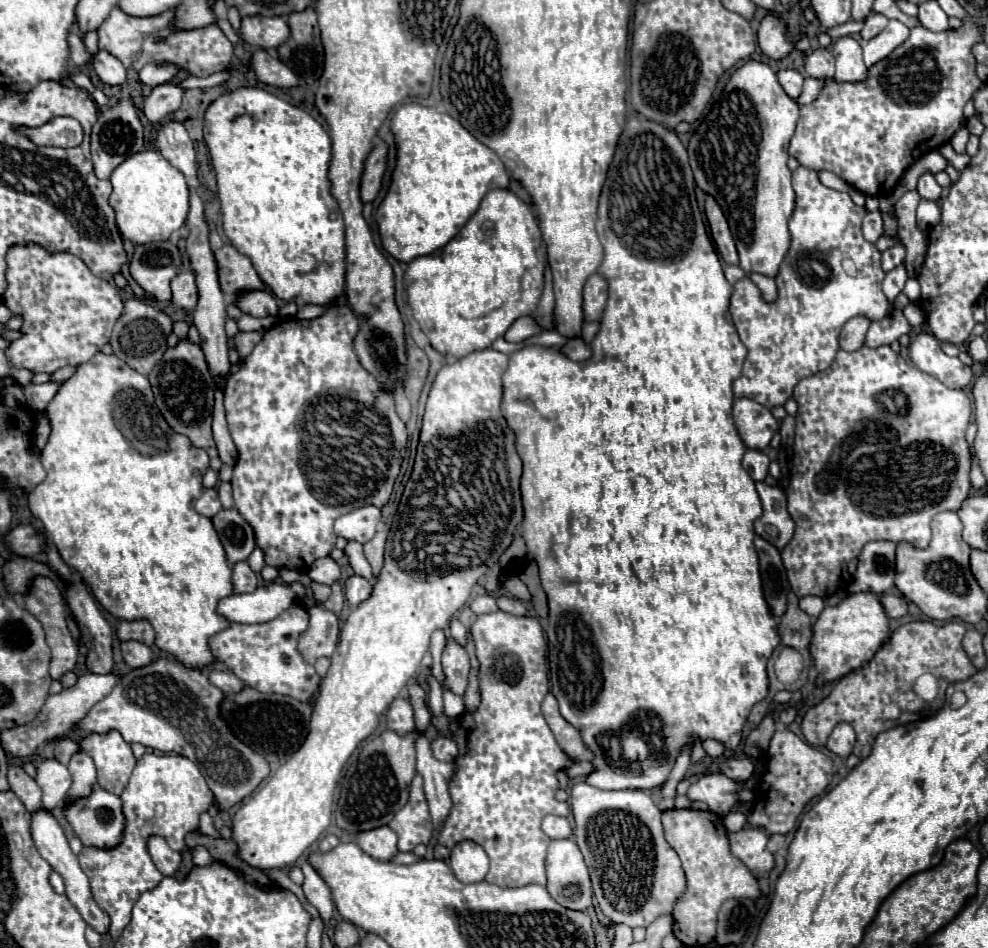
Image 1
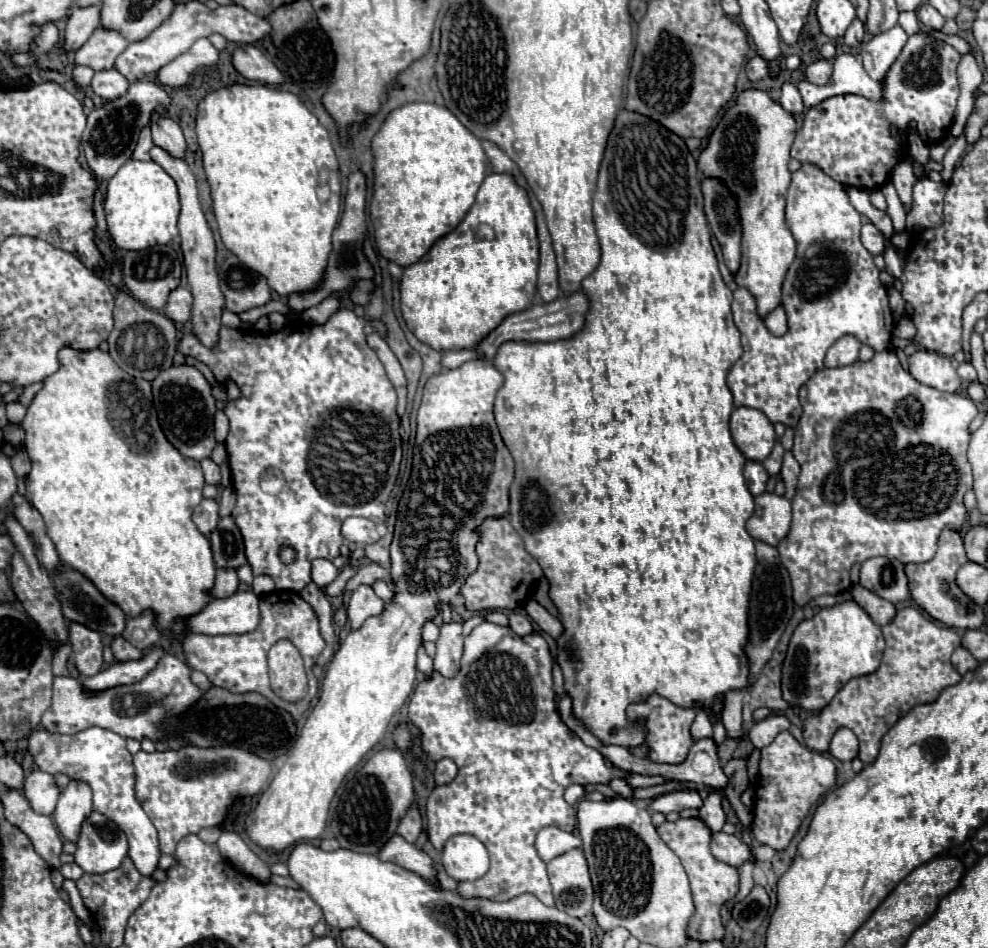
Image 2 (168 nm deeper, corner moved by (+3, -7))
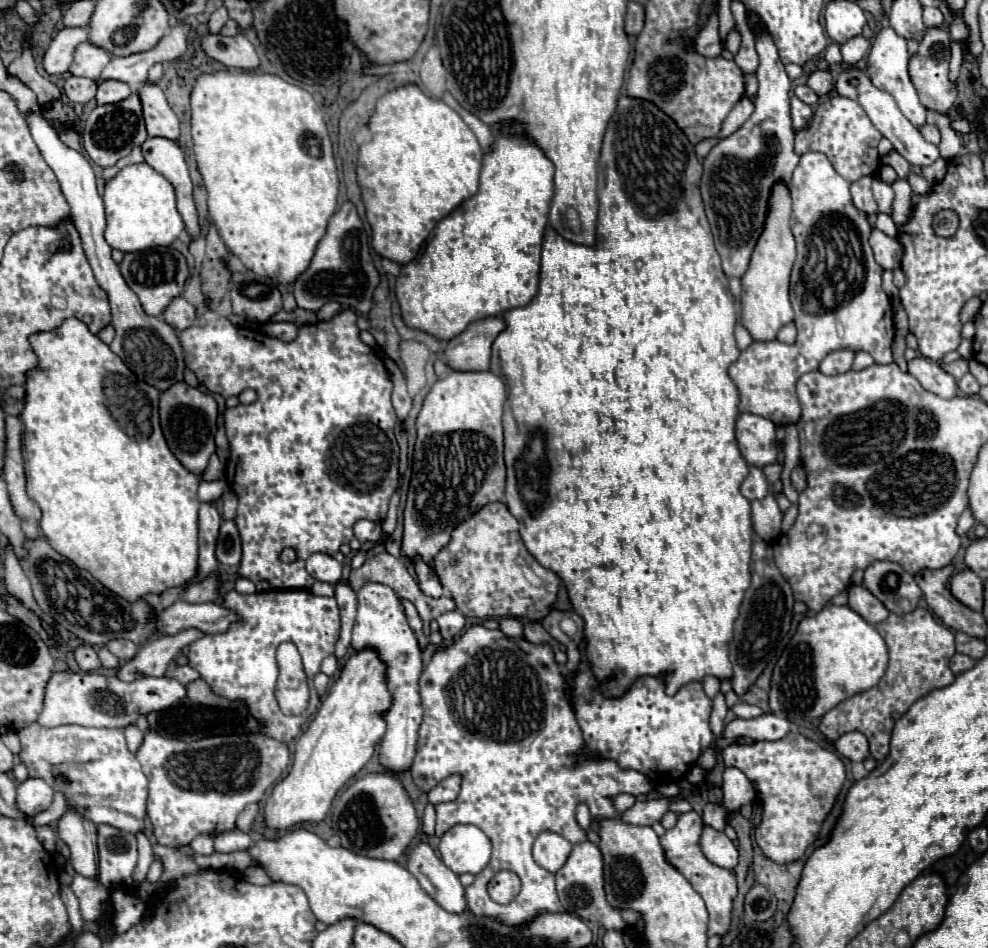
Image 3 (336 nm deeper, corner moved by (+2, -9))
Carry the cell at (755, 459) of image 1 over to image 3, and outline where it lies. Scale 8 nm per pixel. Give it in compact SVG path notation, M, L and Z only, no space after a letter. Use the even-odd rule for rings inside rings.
M750 467L750 473L742 483L742 495L748 501L754 501L754 499L764 499L766 493L768 493L768 483L766 483L766 477L764 477L762 469Z

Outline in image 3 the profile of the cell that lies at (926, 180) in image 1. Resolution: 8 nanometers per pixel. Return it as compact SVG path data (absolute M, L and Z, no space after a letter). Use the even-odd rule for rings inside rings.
M884 27L876 37L874 37L874 45L870 49L870 55L868 55L868 75L872 79L872 83L890 93L900 111L904 113L904 117L914 123L916 127L920 127L924 121L926 121L926 109L920 105L920 99L918 99L918 93L914 89L914 83L908 75L908 61L910 61L910 53L906 49L906 39L902 39L892 27Z

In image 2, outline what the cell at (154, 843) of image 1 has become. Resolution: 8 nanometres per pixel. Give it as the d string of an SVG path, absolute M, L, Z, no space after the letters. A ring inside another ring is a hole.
M45 729L33 731L29 737L29 751L37 763L37 767L45 773L65 773L71 779L79 779L91 785L93 789L93 809L113 819L129 839L129 857L135 867L151 875L159 865L159 841L157 831L139 801L135 799L135 773L133 773L133 757L125 747L125 739L117 737L117 733L107 729L85 729L85 733L75 735L57 735Z

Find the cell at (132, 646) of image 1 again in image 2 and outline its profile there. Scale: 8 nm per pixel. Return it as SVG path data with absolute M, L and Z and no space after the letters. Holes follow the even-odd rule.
M115 637L115 641L111 643L111 649L117 661L137 661L143 657L143 653L137 647L133 647L129 641L125 641L123 637Z

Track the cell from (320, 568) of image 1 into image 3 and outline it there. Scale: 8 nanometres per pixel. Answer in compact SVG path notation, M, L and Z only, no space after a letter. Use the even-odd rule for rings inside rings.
M324 553L310 555L310 559L306 561L306 569L314 579L330 583L330 585L338 583L342 577L342 563L338 563L334 557Z

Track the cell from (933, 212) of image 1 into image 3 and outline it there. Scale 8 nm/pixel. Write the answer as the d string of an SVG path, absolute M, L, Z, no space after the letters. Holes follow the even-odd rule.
M910 171L910 173L908 173L906 181L910 183L912 191L914 191L914 193L918 193L918 195L926 195L926 191L930 191L930 183L928 183L924 177L916 175L914 171Z

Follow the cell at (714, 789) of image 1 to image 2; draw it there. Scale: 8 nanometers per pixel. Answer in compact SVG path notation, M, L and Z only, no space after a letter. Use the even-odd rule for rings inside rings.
M683 789L683 791L673 791L667 795L661 795L657 799L653 799L653 803L649 805L649 811L661 811L661 813L669 813L669 811L681 811L681 809L701 809L705 797L699 791L693 789Z

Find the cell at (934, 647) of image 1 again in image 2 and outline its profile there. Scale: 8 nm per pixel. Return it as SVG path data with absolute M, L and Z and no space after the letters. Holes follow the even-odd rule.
M915 607L897 611L889 625L881 627L885 637L885 651L877 671L847 681L827 707L803 721L803 739L809 749L825 753L827 743L837 729L847 727L859 739L859 759L863 765L875 761L879 743L889 727L907 715L913 705L933 703L945 687L957 685L963 677L951 665L951 653L961 645L961 637L951 627L939 627L925 619Z

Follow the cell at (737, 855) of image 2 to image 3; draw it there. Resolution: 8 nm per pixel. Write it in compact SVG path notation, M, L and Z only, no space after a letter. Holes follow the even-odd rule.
M708 825L702 827L702 835L700 835L700 849L704 853L704 857L724 869L734 869L738 865L738 849L736 845L722 833L716 831Z

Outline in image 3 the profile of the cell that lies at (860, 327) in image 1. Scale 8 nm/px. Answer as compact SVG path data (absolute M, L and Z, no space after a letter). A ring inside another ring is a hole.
M842 349L842 351L834 351L828 357L824 357L824 361L820 363L818 371L824 375L840 375L850 371L854 361L854 351L850 349Z

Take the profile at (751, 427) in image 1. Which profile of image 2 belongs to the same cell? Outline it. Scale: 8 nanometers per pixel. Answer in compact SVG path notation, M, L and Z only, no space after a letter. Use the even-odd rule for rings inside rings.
M737 407L731 413L731 437L751 461L763 461L775 445L773 423L757 409Z

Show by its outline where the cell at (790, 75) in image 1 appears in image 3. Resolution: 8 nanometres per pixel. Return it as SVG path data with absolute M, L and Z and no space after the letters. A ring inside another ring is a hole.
M792 95L792 125L794 125L794 129L804 129L810 119L812 119L812 107Z

